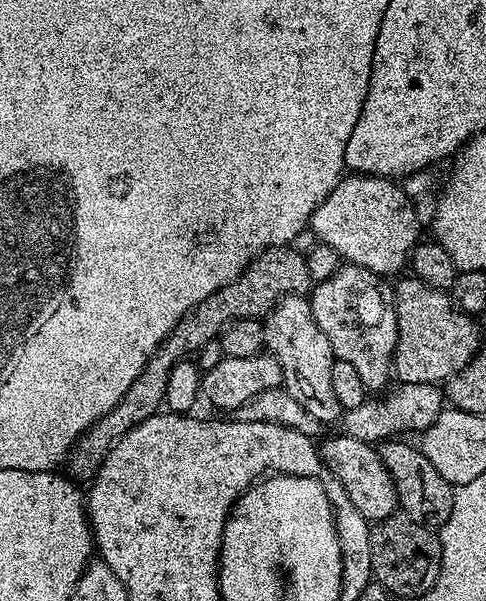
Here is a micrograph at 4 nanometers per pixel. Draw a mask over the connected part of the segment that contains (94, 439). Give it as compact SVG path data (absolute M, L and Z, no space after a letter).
M294 247L265 249L259 257L250 262L250 266L233 285L225 285L220 291L208 295L204 303L195 307L194 311L170 332L169 337L162 340L162 346L150 356L150 362L138 376L138 381L128 387L124 399L74 444L68 454L69 476L78 483L93 481L95 473L102 466L102 460L108 455L108 451L112 451L114 444L124 435L128 435L128 431L144 423L144 419L160 412L166 400L166 384L177 361L183 360L187 355L194 355L190 353L204 348L209 341L217 342L222 330L233 321L265 318L281 297L306 295L311 288L308 263L301 252L298 254Z

